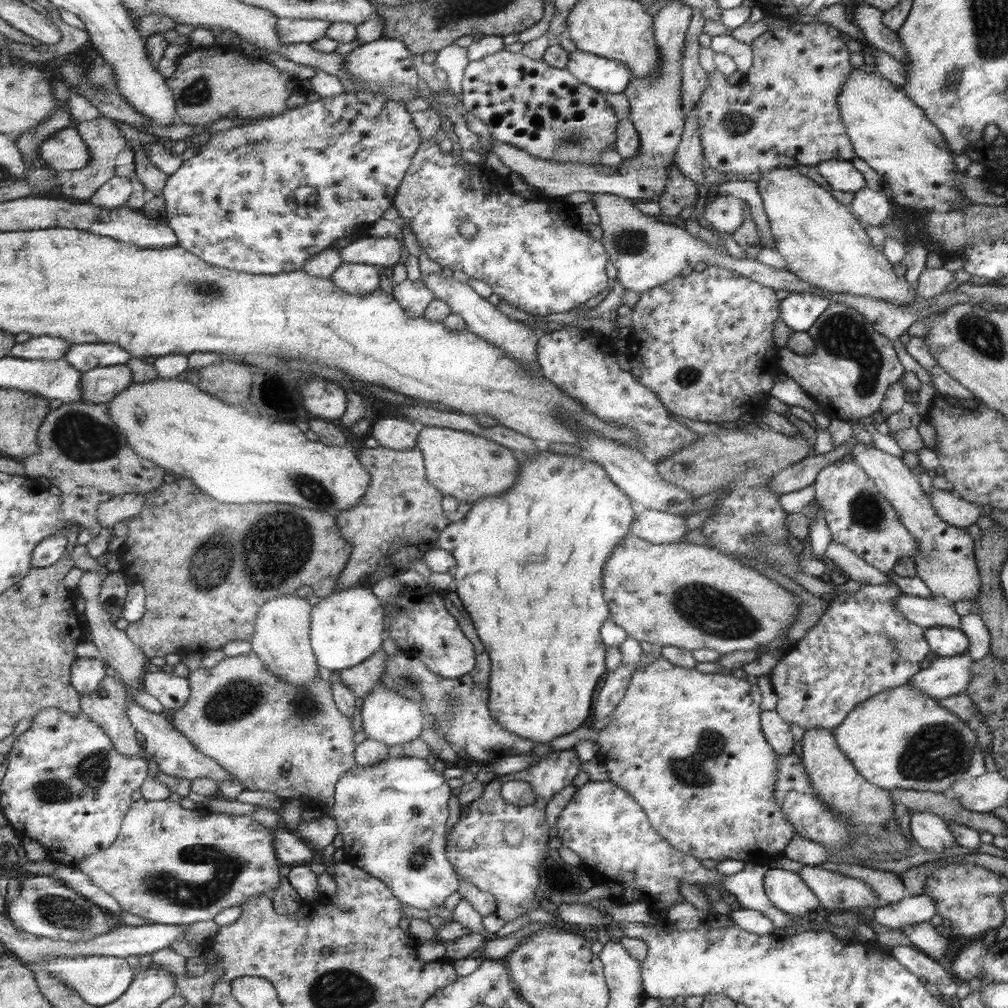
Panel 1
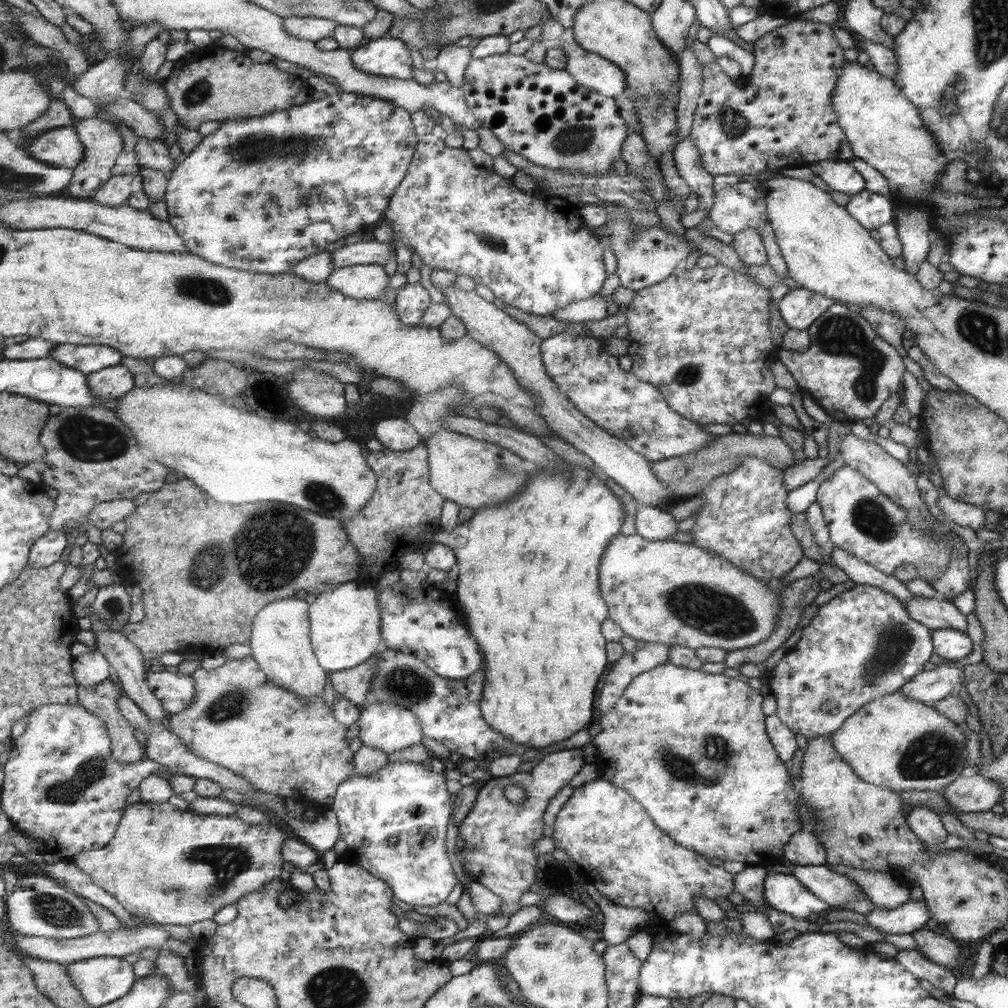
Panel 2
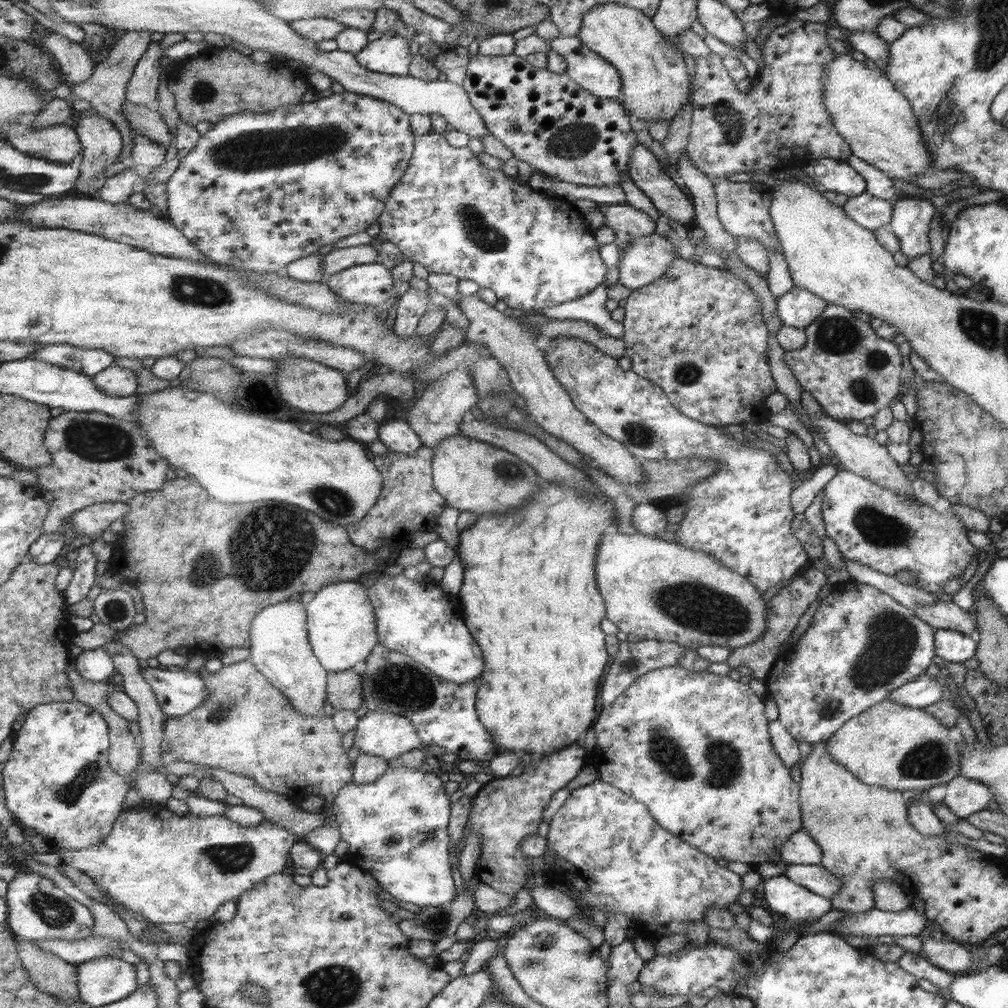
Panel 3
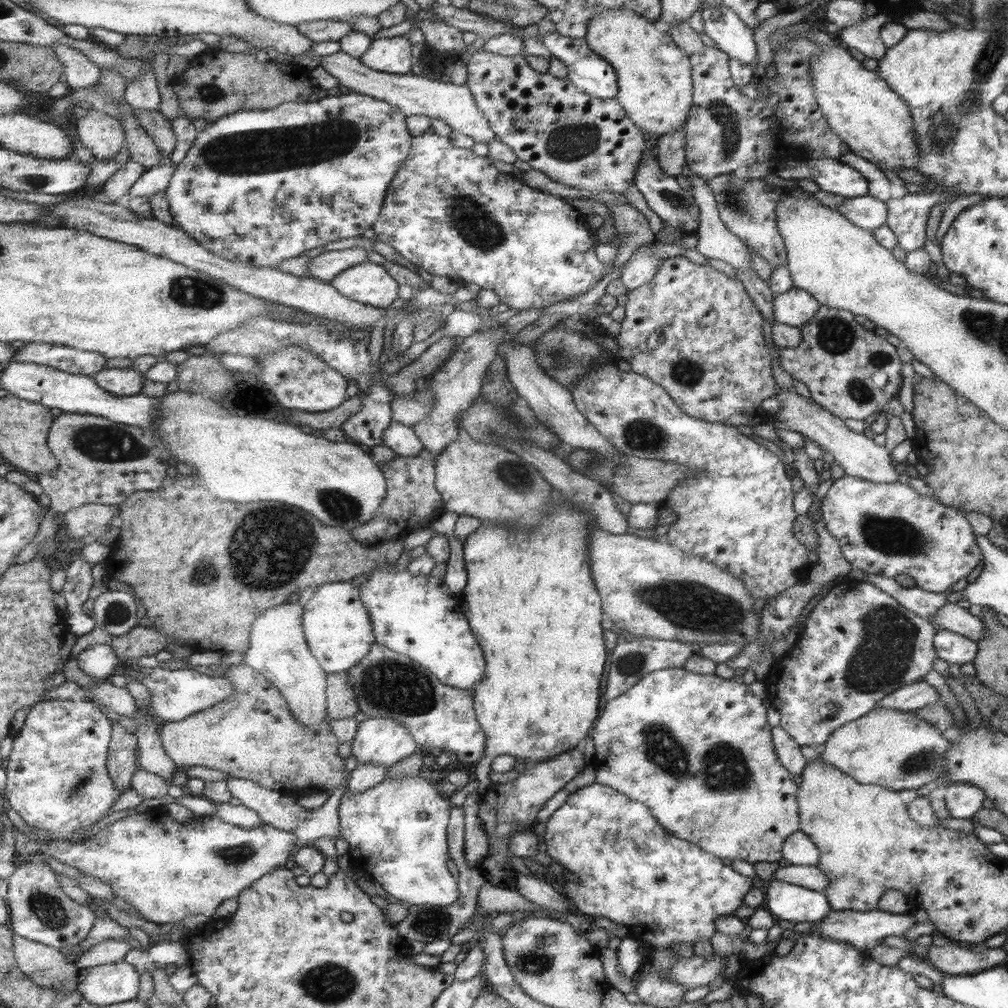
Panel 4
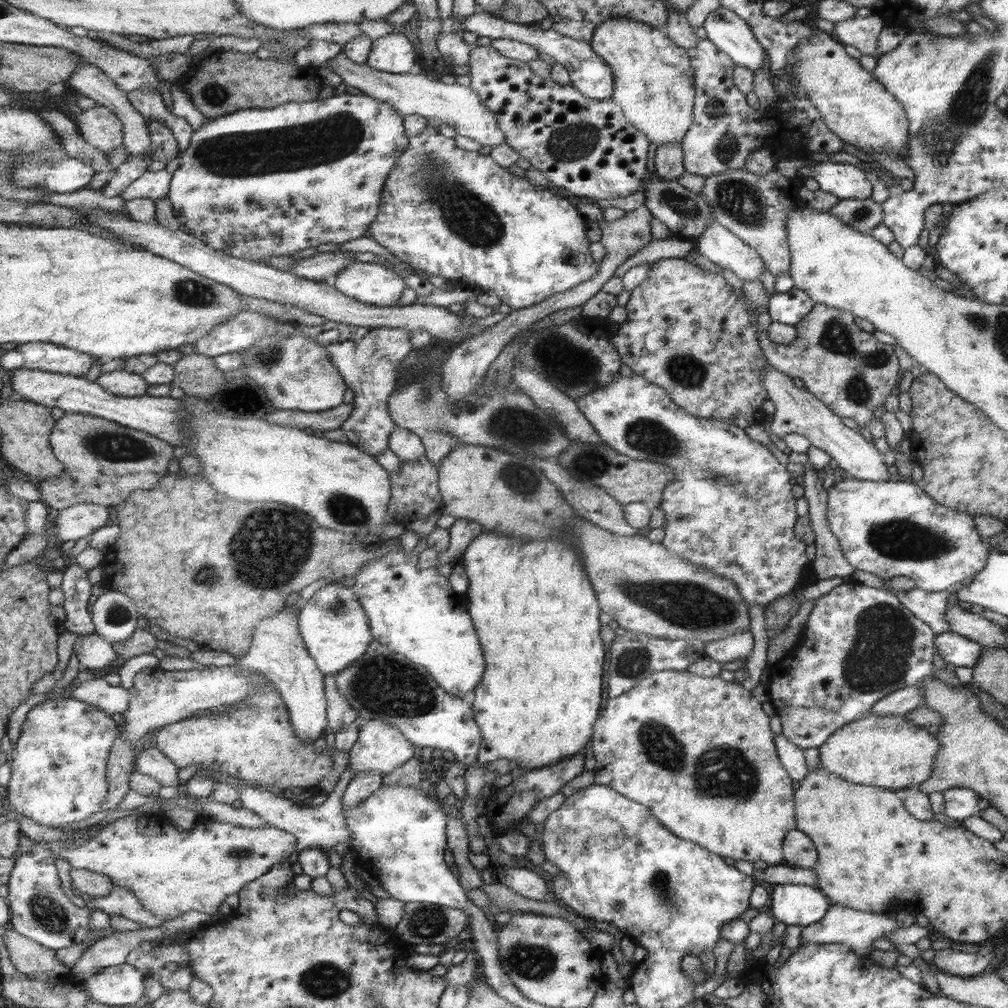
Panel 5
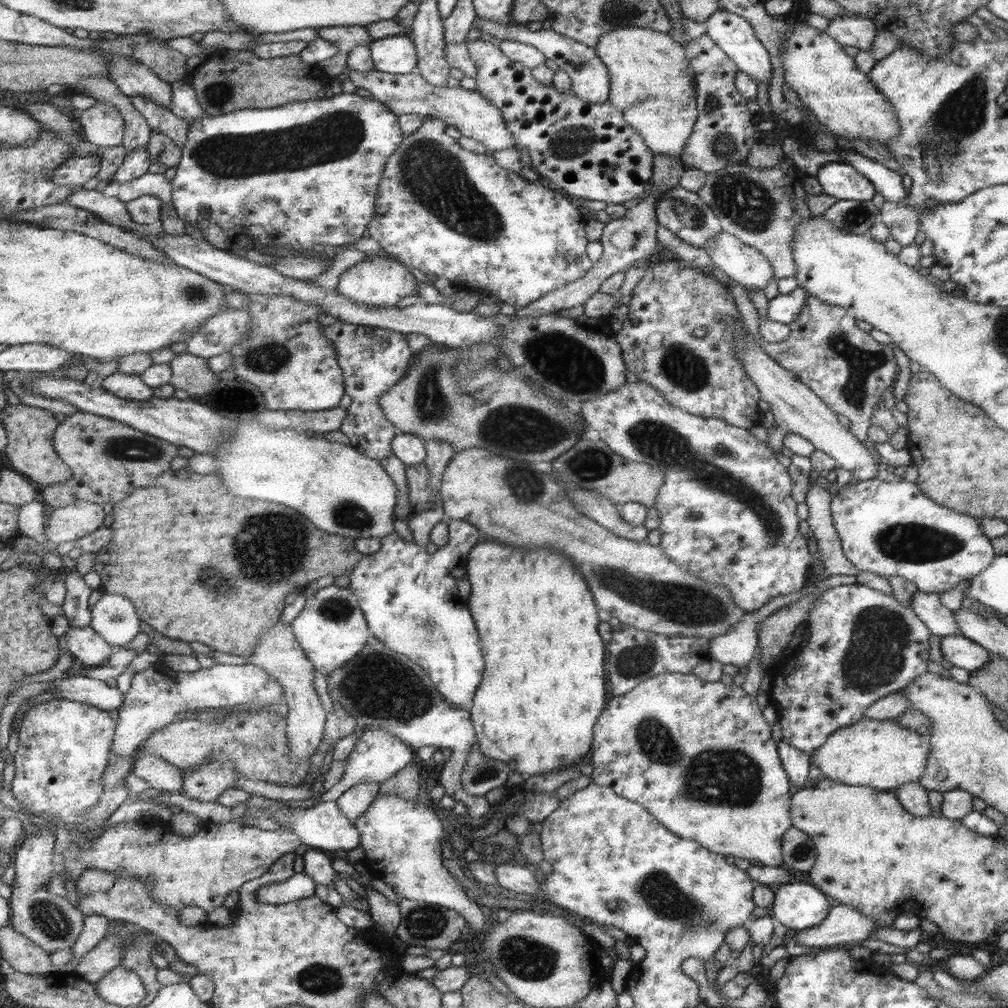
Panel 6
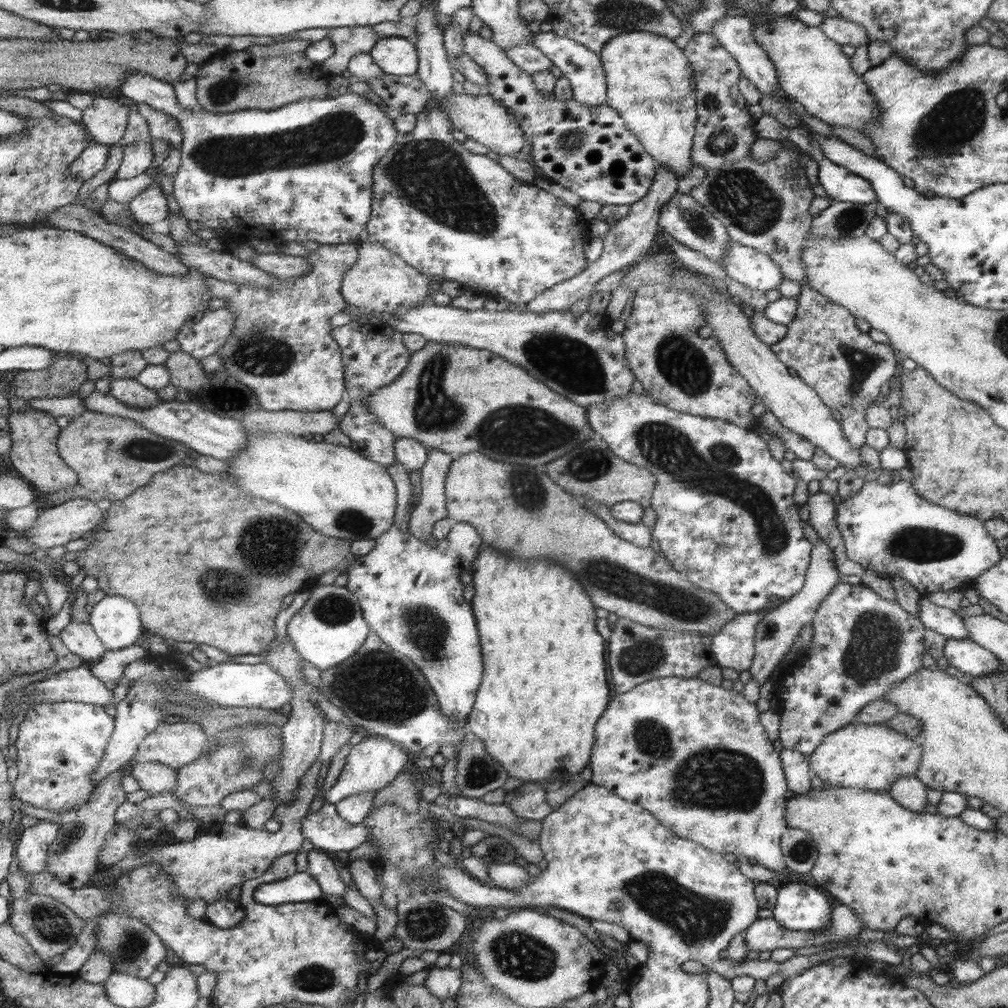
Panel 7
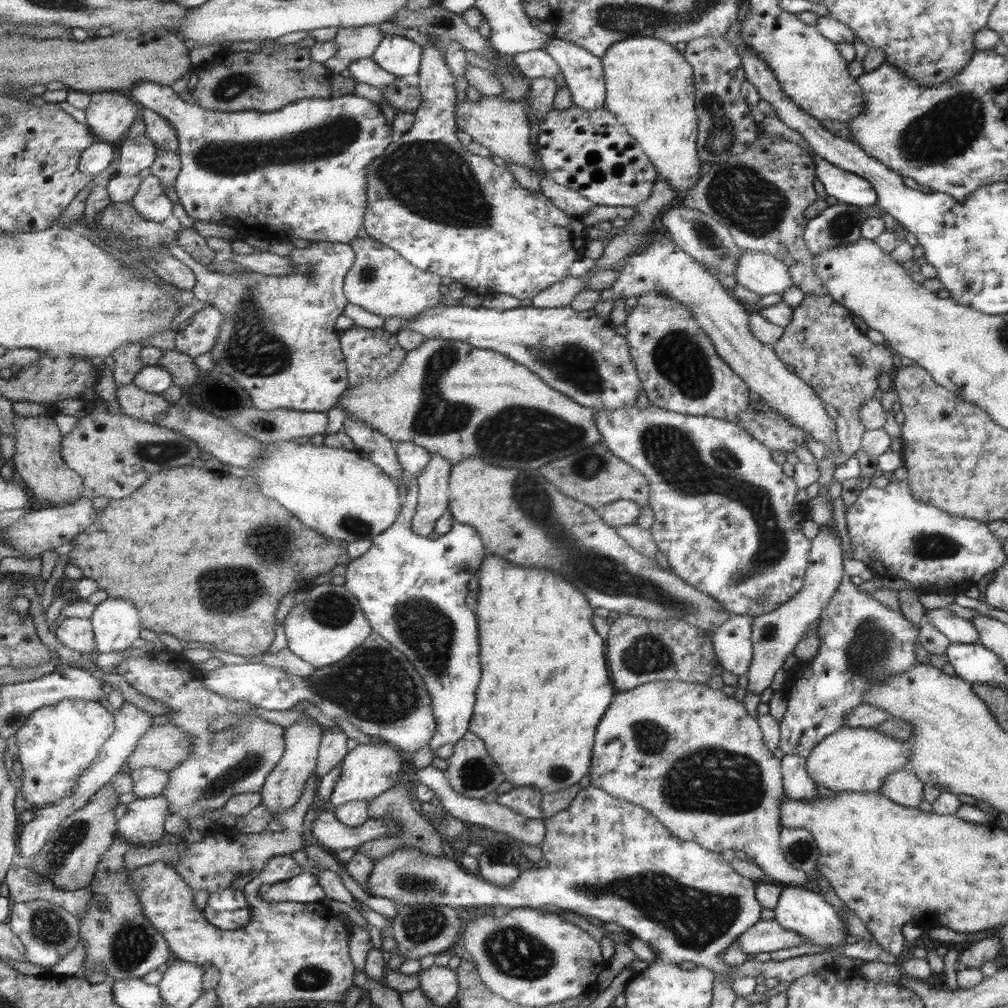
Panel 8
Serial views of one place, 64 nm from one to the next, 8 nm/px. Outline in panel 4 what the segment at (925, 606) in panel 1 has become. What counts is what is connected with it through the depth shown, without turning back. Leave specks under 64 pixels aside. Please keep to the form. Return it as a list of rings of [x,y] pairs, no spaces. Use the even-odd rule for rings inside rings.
[[[957,602],[943,604],[941,608],[937,608],[933,614],[933,620],[939,630],[949,630],[949,632],[965,636],[977,644],[979,644],[981,636],[985,634],[985,624],[981,624],[981,618],[971,616],[965,608],[959,608]]]

